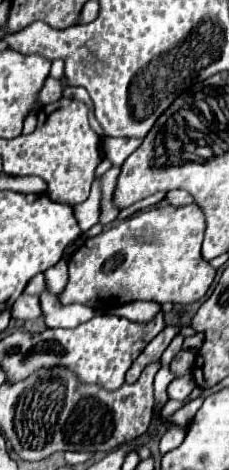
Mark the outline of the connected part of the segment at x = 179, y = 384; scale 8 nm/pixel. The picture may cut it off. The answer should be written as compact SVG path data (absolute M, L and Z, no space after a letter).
M184 374L184 376L180 376L180 378L176 378L176 380L172 380L170 382L170 386L168 386L168 398L172 398L172 400L184 400L192 390L194 390L194 378L192 378L192 374Z

